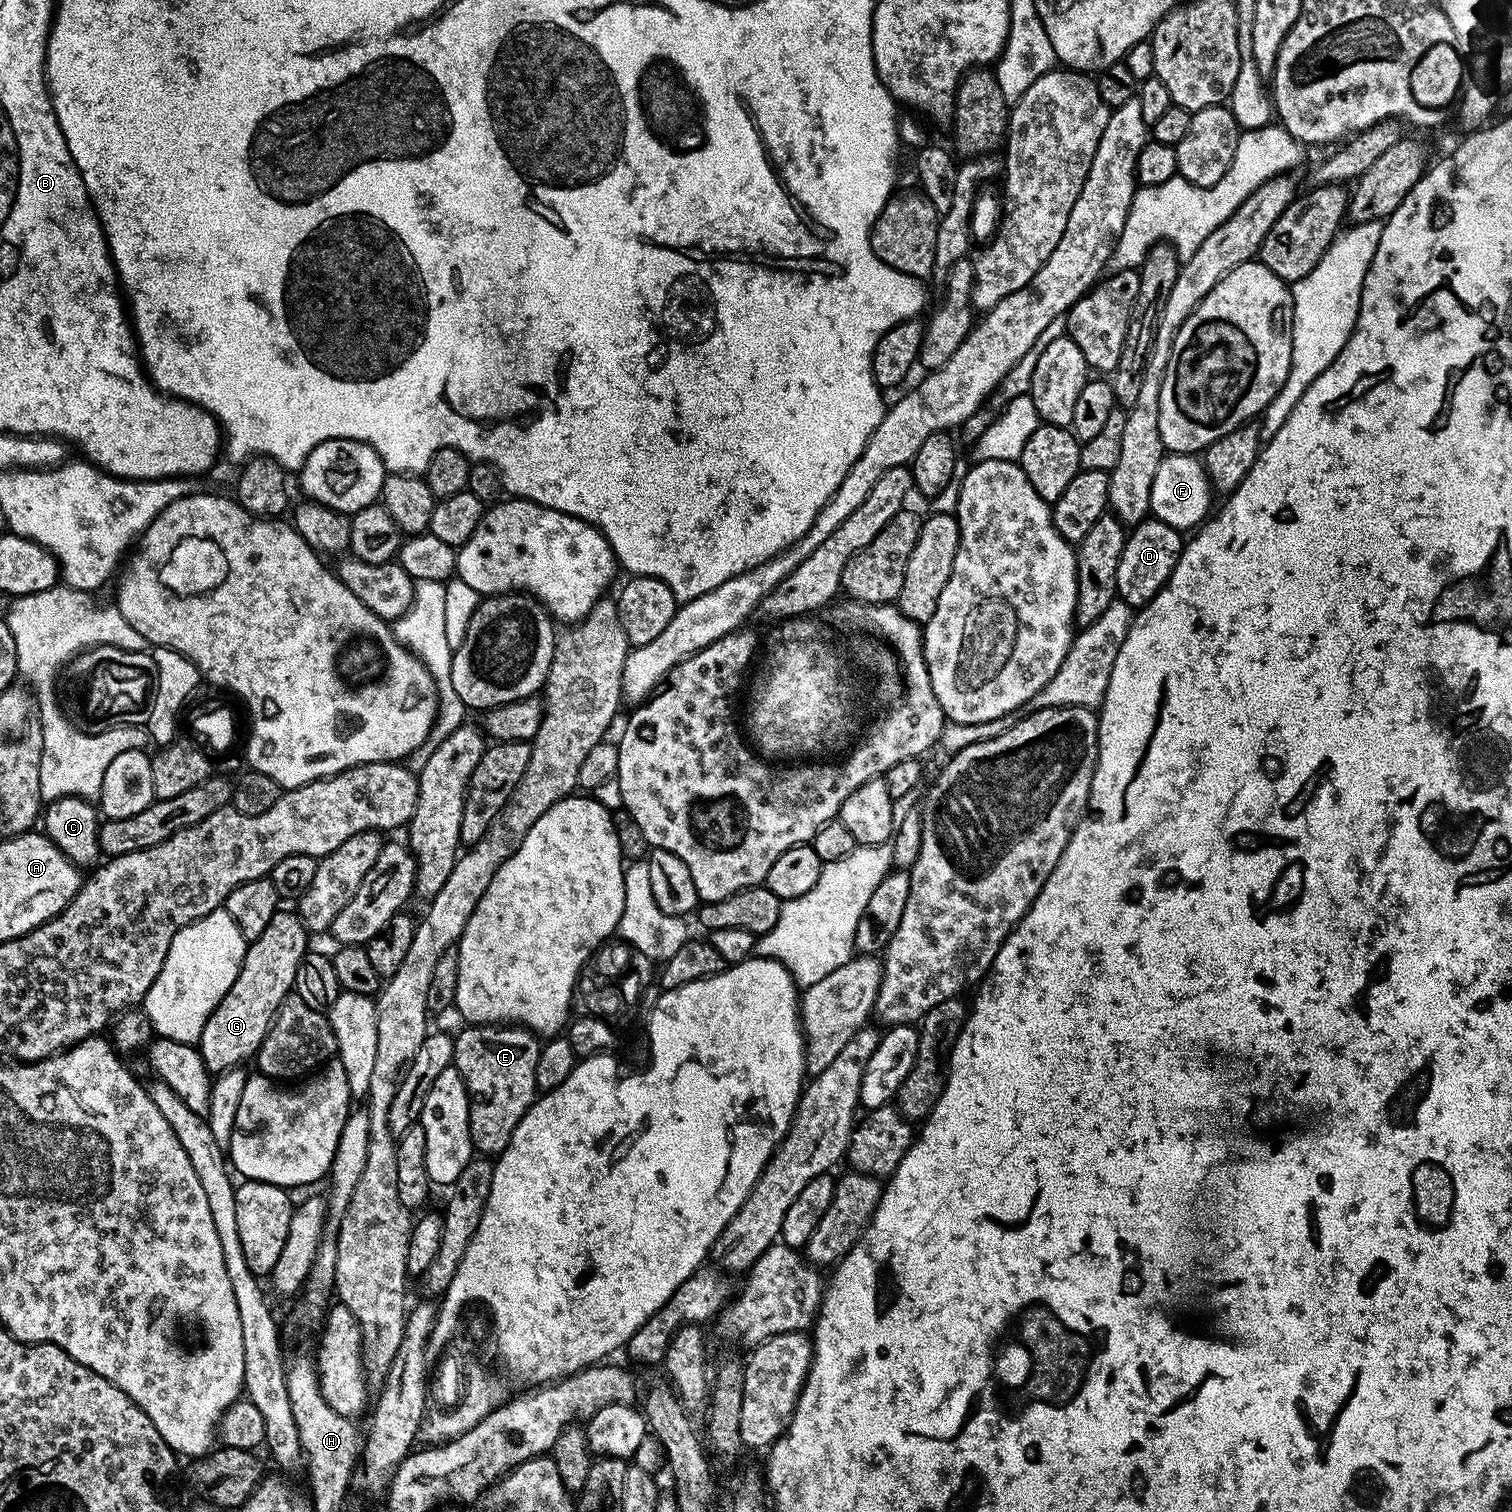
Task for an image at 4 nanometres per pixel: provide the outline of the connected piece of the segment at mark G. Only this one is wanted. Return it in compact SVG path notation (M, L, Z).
M277 910L274 918L270 918L270 926L266 926L258 939L245 947L238 978L234 978L228 993L208 1016L198 1041L198 1049L205 1067L212 1074L243 1065L243 1060L251 1061L255 1057L278 1006L293 991L298 962L302 962L304 953L310 948L310 933L295 911L284 911Z

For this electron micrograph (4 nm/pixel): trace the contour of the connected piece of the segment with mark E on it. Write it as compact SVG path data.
M495 1024L464 1026L460 1033L455 1033L454 1039L454 1066L468 1091L473 1149L485 1157L495 1158L510 1146L518 1122L537 1099L534 1070L538 1066L541 1041L526 1028Z

